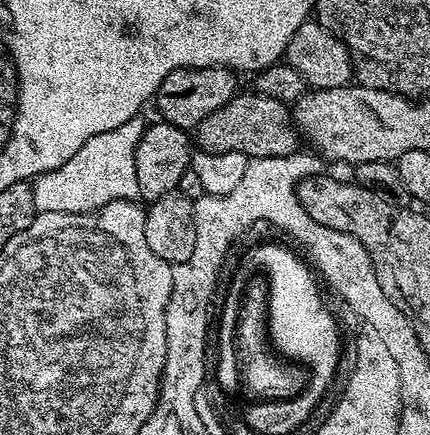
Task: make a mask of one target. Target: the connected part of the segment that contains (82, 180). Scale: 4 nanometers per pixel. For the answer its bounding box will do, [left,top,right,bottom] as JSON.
[31,116,146,214]

